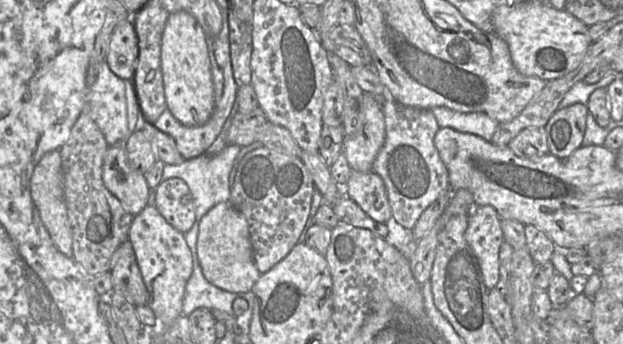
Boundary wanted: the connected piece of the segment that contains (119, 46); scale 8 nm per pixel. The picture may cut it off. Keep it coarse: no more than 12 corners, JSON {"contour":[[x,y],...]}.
{"contour":[[130,16],[114,29],[105,61],[132,80],[138,41]]}

